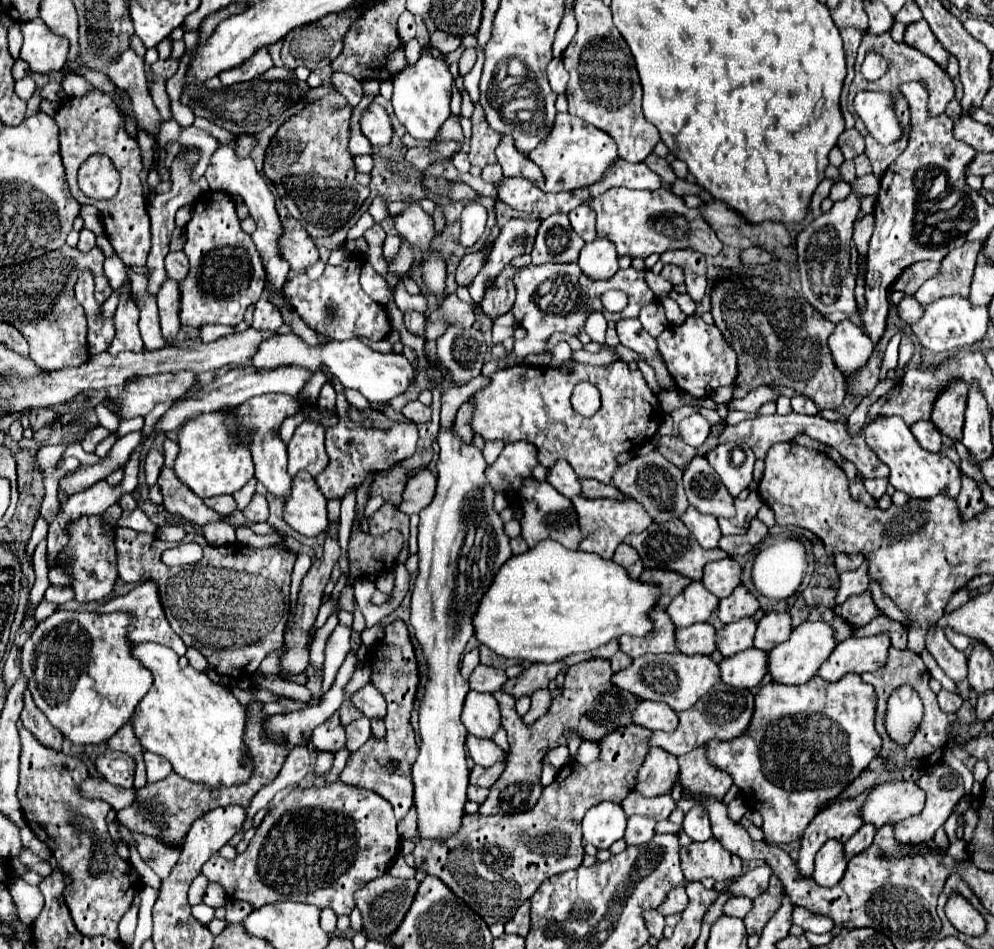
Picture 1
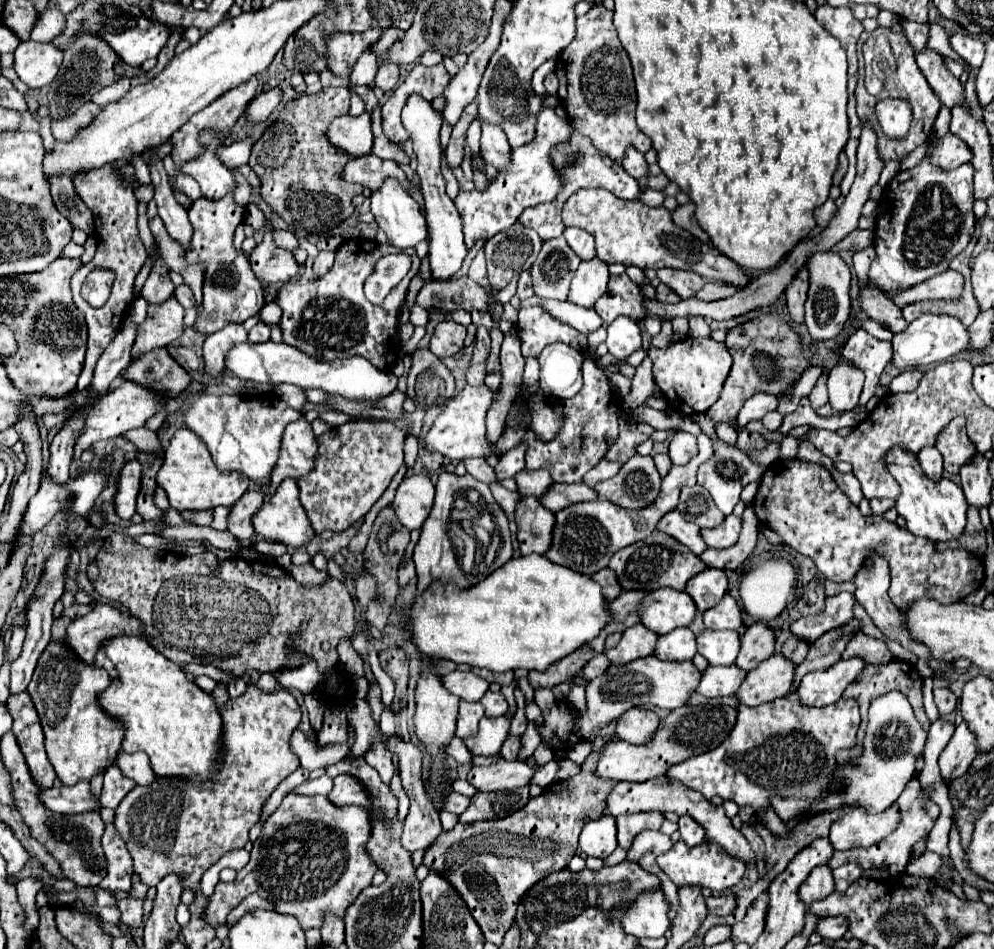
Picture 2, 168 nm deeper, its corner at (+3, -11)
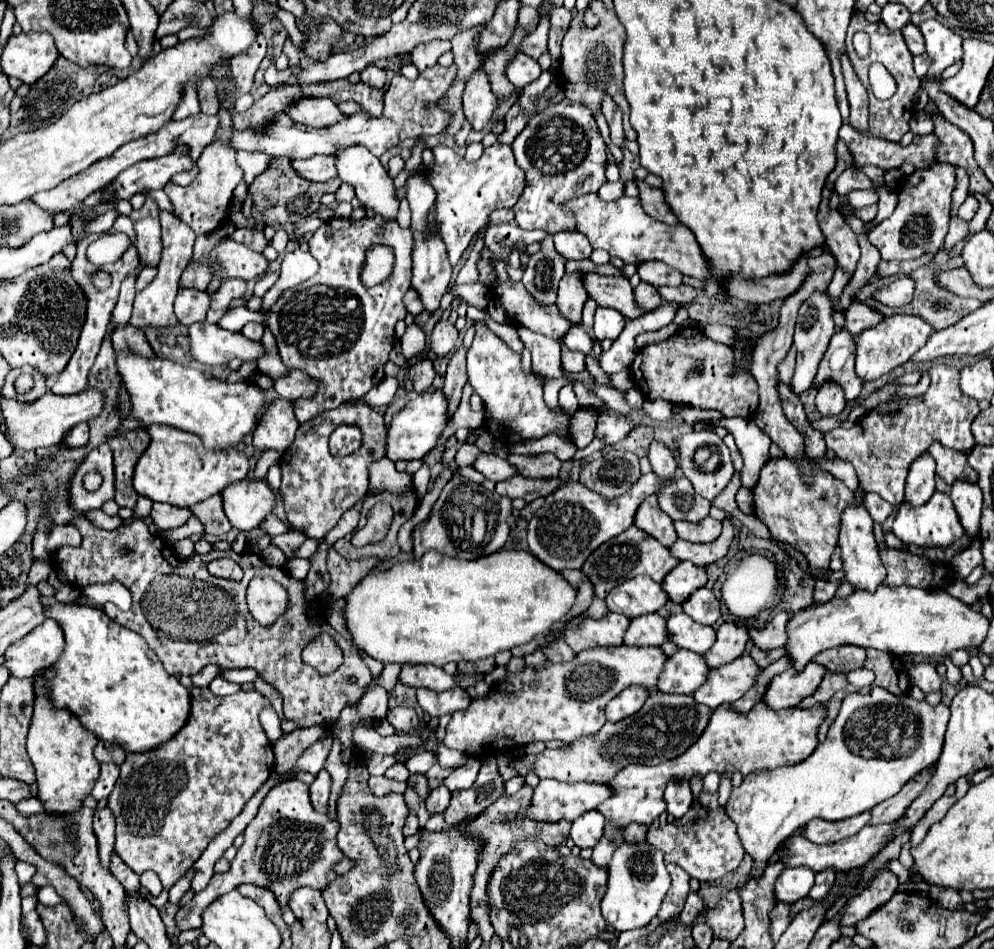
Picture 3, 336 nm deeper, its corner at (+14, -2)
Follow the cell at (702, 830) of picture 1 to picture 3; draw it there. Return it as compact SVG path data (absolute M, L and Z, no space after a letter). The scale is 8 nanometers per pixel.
M670 779L664 791L664 801L668 805L668 813L674 819L680 819L694 803L694 795L690 789L690 781L688 779Z

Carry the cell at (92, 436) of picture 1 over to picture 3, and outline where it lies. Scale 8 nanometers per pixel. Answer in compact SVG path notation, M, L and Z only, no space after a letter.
M80 423L72 427L70 433L66 435L66 443L68 447L84 447L88 443L88 423Z

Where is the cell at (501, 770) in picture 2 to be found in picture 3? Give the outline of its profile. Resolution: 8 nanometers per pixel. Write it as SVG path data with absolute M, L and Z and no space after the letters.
M652 693L648 697L648 701L644 703L644 707L634 713L632 717L626 717L618 723L606 723L600 731L596 731L594 735L584 735L578 737L574 743L554 749L554 751L544 751L540 755L526 755L524 759L520 759L518 763L514 763L516 769L526 769L524 773L528 773L528 769L534 769L538 777L552 777L552 779L560 779L566 783L608 783L622 767L630 765L630 763L640 763L640 765L658 765L662 761L674 759L678 755L682 755L692 743L698 741L698 737L702 735L702 731L706 729L710 719L710 709L706 705L700 705L696 701L692 701L692 695L668 695L668 693Z

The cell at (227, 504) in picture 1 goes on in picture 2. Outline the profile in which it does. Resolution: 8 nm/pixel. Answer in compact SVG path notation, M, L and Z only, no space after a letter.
M199 510L199 512L181 512L183 518L187 518L191 524L209 526L213 522L213 510Z

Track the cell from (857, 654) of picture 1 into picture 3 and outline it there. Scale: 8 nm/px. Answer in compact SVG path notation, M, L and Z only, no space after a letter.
M816 663L806 665L804 673L792 673L792 669L788 669L770 681L762 697L762 703L774 711L794 707L804 697L816 691L824 675L826 675L824 669L818 669Z

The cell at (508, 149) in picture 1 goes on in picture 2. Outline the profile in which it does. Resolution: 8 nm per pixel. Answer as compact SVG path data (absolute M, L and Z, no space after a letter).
M483 122L481 156L485 162L493 164L497 170L505 168L511 162L511 146L509 146L503 130L499 130L499 126L491 126L491 124Z

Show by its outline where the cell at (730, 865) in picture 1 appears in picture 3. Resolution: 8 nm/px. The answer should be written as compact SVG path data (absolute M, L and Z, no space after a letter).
M690 809L682 819L676 819L670 825L664 825L664 827L652 825L648 829L646 841L650 845L664 849L666 863L676 863L690 877L698 881L708 881L708 883L734 871L744 857L744 847L738 839L736 825L732 825L732 821L728 821L728 817L722 811Z

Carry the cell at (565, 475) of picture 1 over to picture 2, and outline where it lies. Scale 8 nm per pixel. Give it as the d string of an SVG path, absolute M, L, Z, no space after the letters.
M521 470L519 474L515 474L517 480L517 490L523 496L537 496L541 498L553 484L553 478L547 470Z

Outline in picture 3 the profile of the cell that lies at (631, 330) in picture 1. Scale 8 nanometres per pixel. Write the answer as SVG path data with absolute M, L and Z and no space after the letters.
M596 307L594 313L594 337L598 341L602 339L616 339L620 335L620 331L624 329L626 319L622 313L614 311L614 309L606 309L606 307Z

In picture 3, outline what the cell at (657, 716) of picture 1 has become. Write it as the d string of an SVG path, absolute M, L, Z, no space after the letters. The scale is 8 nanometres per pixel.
M630 685L622 693L618 693L608 705L606 705L606 719L608 721L620 721L624 717L630 717L644 705L650 691L640 685Z

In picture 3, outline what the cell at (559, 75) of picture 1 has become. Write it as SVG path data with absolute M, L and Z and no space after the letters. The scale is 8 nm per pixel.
M516 53L514 59L506 67L506 77L510 79L510 83L514 87L526 87L528 83L532 83L540 77L540 65L538 65L538 61L530 59L522 53Z

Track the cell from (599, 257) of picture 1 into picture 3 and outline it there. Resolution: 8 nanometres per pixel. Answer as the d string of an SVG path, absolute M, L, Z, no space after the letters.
M580 271L566 273L558 287L558 299L556 307L564 319L568 319L572 325L580 325L582 321L582 307L586 303L588 295L584 293L584 287L580 285Z

